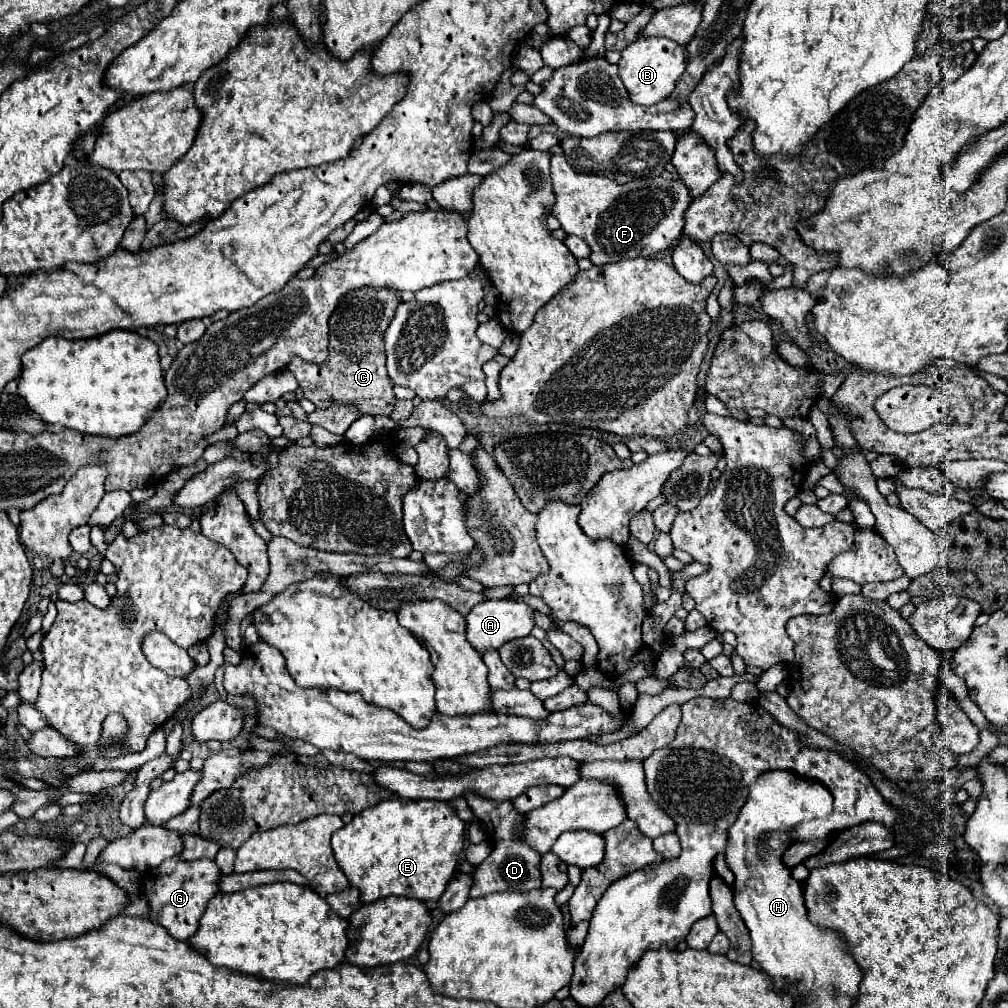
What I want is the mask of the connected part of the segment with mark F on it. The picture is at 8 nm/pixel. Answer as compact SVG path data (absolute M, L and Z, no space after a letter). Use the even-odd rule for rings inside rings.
M551 156L551 178L555 194L551 214L567 234L579 236L589 244L589 258L597 266L623 258L649 258L673 246L681 238L683 212L693 200L679 180L639 178L617 184L603 176L575 172L565 156Z

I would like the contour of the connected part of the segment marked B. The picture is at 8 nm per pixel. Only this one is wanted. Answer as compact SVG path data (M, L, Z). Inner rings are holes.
M637 38L635 42L631 42L621 52L619 78L623 80L633 104L653 106L653 104L659 104L661 100L665 100L673 92L675 82L685 72L685 66L687 66L685 48L675 44L673 40L667 40L667 38Z

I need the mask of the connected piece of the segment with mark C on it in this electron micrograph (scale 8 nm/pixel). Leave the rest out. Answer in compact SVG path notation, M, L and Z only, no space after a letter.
M359 288L359 292L351 292L347 300L339 302L339 308L331 316L329 322L329 356L323 364L307 364L299 358L295 358L289 366L293 376L297 378L299 386L305 392L305 398L311 400L317 408L329 408L329 406L353 406L363 414L369 416L389 416L395 406L395 394L393 394L393 382L385 368L385 348L383 348L383 334L391 322L391 316L401 302L401 296L397 292L387 292L383 288L381 292L375 292L373 288Z

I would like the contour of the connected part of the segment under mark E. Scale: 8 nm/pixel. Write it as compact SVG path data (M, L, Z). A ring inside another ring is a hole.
M391 798L353 816L349 824L333 834L331 846L339 868L347 876L349 886L359 890L363 904L387 896L437 902L455 874L463 836L465 824L447 802L411 798L401 802Z

